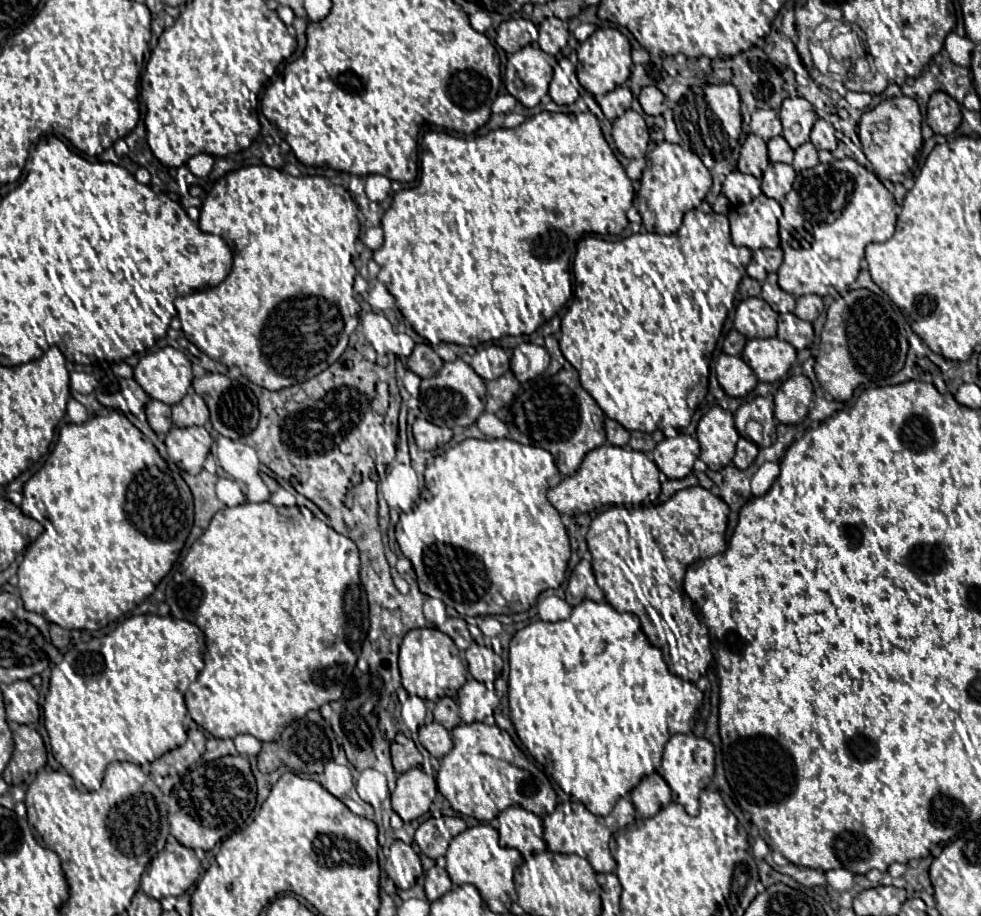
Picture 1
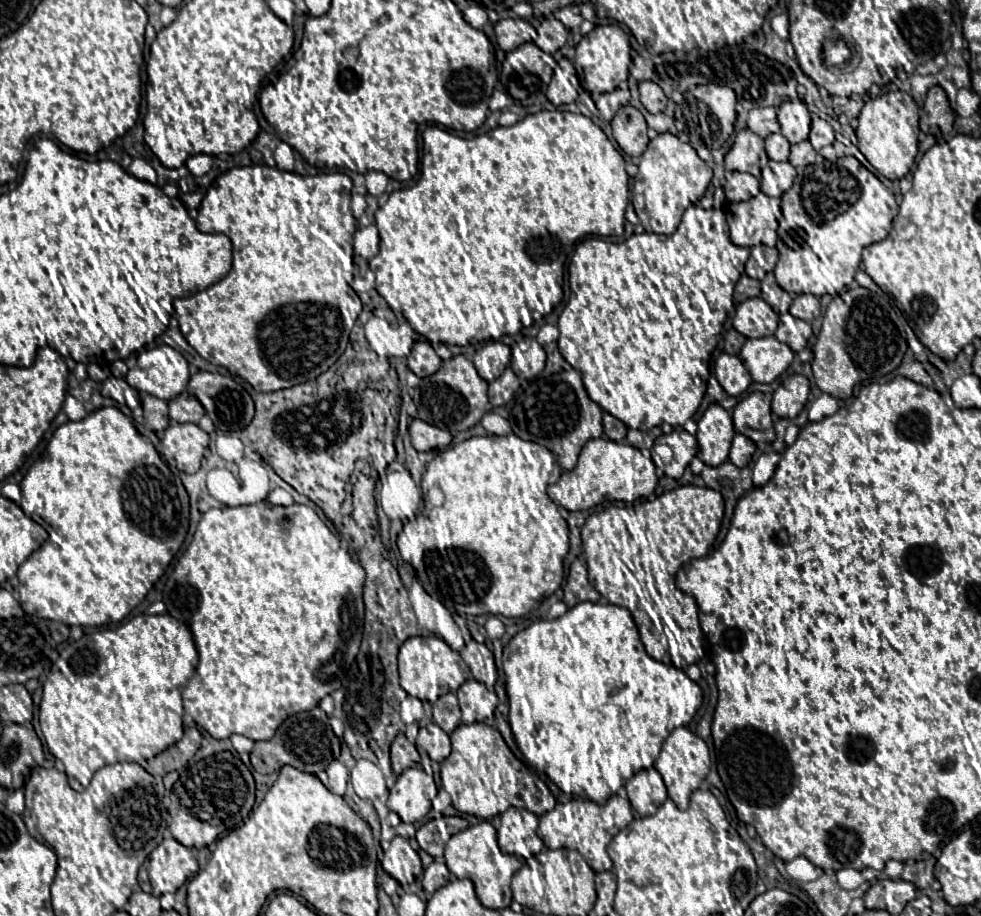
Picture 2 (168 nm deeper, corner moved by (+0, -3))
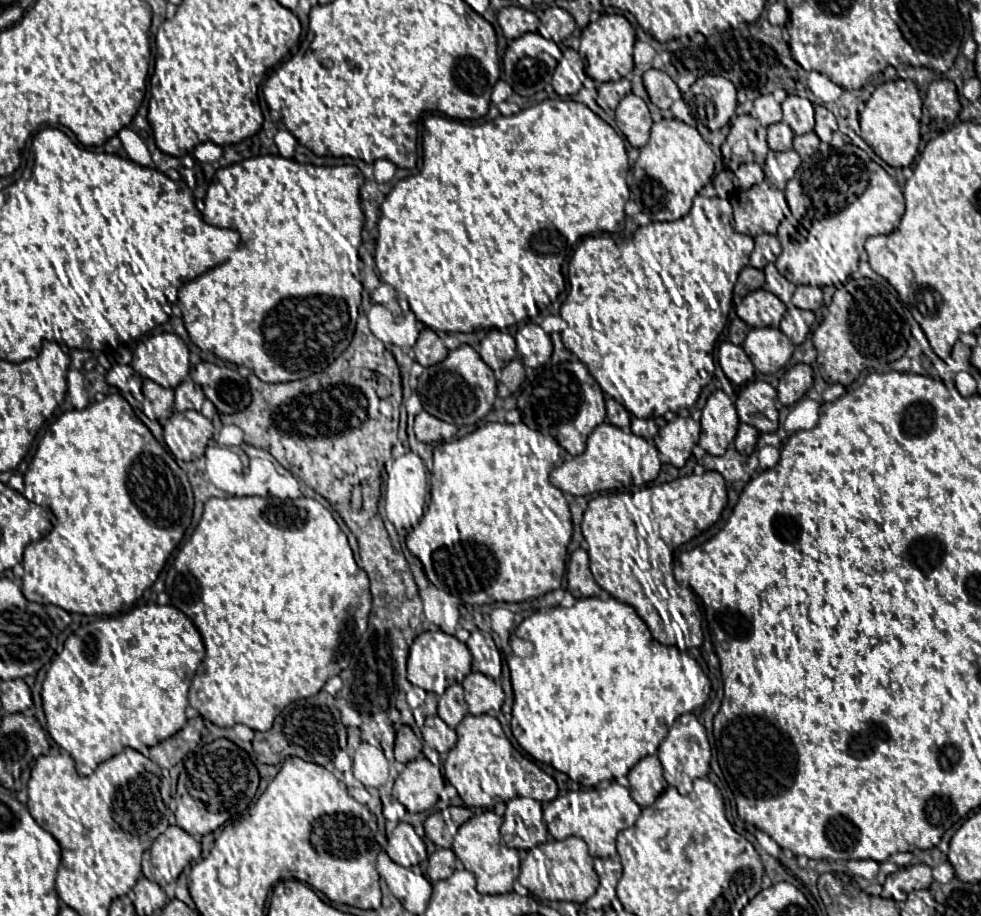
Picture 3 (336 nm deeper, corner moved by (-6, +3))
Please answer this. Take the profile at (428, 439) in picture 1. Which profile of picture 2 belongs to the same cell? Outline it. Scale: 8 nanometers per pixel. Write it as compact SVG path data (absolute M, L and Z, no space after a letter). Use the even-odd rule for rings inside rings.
M414 419L410 423L410 437L416 451L432 451L432 449L444 449L452 443L452 433L436 429L434 425L428 425L420 419Z

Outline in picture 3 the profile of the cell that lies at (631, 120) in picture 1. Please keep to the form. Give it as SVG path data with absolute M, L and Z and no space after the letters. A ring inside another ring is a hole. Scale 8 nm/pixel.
M634 93L626 95L616 107L616 125L632 147L644 147L648 143L652 127L648 105Z

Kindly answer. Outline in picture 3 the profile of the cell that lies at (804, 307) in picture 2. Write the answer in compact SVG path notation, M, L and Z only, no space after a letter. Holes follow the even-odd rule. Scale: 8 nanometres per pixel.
M798 285L790 303L798 309L808 309L808 311L816 311L822 307L822 291L820 287L812 287L812 285Z

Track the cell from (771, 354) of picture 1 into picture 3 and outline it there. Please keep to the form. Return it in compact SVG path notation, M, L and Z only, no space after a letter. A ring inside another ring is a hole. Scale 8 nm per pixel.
M774 327L750 329L742 347L758 373L778 373L790 361L794 351L790 339Z

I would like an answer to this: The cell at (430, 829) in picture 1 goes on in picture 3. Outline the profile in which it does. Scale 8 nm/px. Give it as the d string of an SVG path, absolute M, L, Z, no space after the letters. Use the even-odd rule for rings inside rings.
M446 809L443 811L443 815L440 811L436 811L436 813L432 813L432 815L424 821L426 837L428 837L436 847L450 847L457 833L458 826L460 826L454 823L454 819L452 819L452 822L446 821L444 824L444 820L448 818L448 809Z

